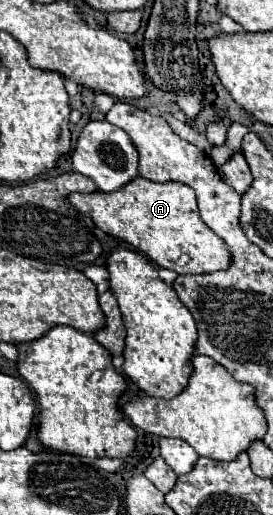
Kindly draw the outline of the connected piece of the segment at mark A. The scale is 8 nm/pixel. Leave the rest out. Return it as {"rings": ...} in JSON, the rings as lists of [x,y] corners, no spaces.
{"rings":[[[138,177],[126,183],[126,187],[110,193],[70,193],[68,201],[80,213],[90,215],[104,233],[130,243],[148,255],[158,267],[174,269],[178,273],[212,273],[226,269],[230,263],[230,251],[224,241],[204,225],[196,207],[194,191],[184,183],[156,183]]]}

